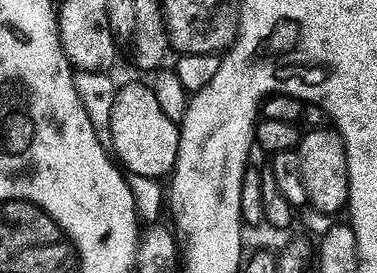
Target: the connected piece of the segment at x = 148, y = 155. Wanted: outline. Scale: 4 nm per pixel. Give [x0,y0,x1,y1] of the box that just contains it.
[111,83,181,180]

